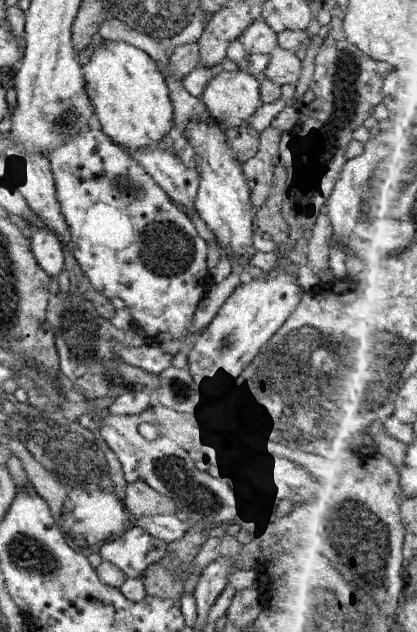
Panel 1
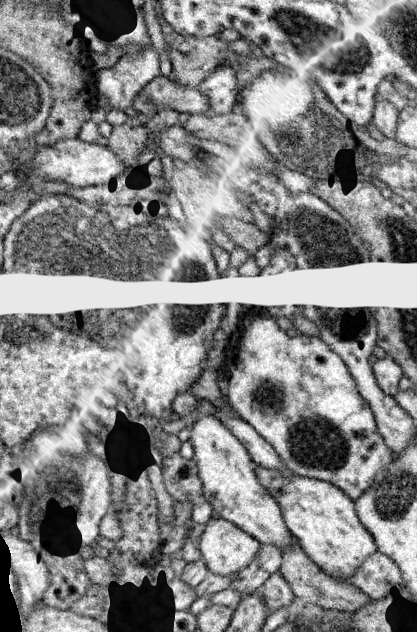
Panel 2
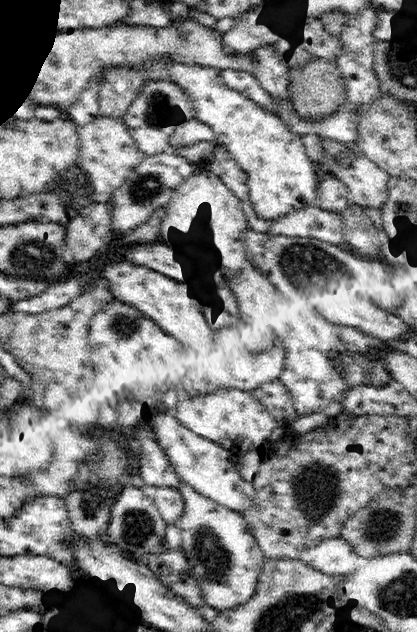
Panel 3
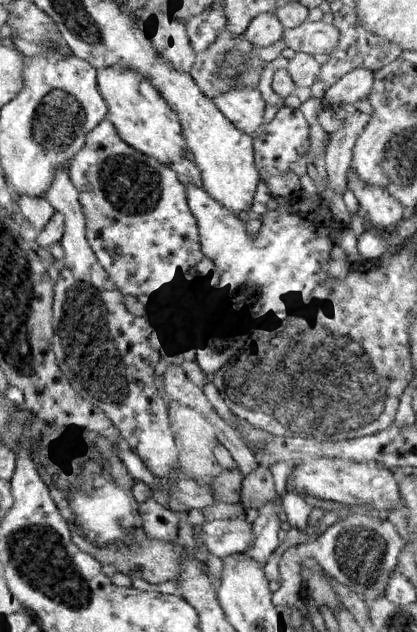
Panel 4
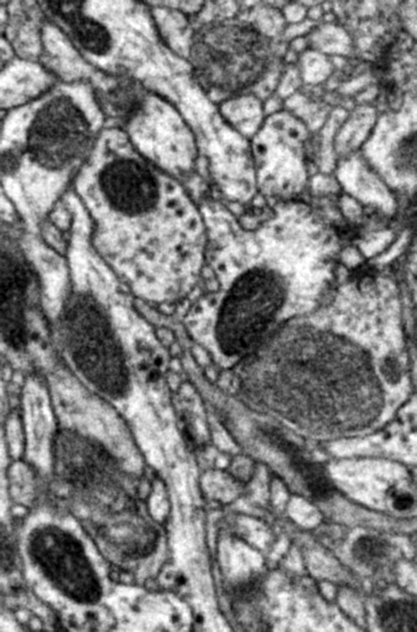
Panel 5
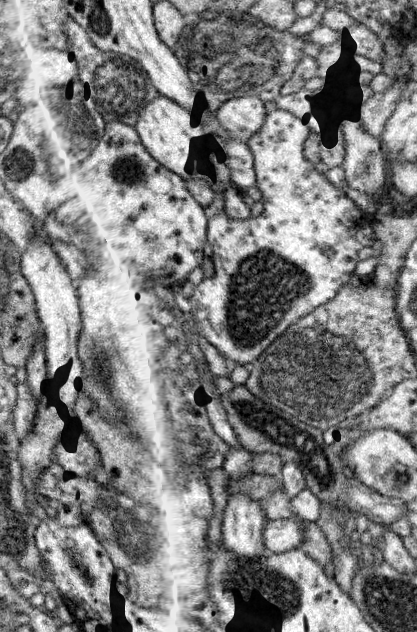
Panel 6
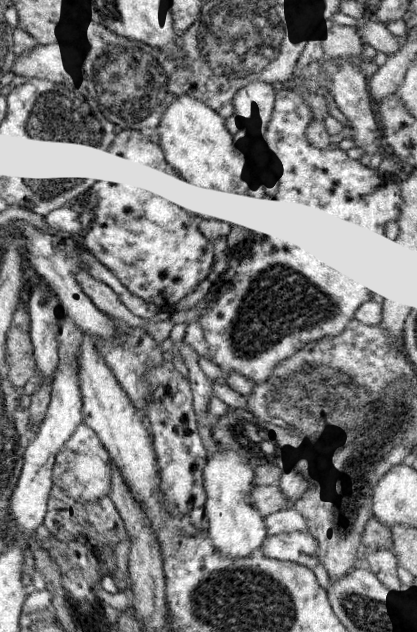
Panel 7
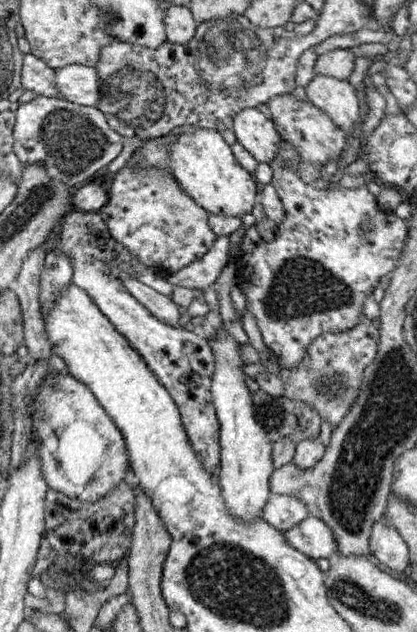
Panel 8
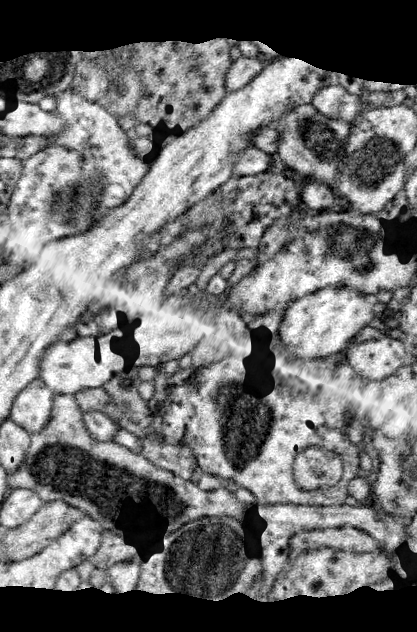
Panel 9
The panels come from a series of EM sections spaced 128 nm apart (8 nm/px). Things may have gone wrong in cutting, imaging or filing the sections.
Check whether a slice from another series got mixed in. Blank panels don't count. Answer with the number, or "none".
3

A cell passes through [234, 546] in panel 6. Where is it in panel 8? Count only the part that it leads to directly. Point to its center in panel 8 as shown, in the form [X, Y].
[247, 457]

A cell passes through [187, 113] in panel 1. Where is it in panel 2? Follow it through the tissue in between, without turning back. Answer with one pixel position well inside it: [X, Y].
[308, 583]

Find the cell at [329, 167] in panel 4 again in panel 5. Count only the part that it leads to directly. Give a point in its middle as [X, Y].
[360, 122]

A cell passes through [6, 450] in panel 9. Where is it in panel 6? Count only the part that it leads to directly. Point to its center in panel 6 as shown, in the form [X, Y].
[280, 536]

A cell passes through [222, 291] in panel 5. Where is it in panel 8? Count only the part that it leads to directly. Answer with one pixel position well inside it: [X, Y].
[314, 283]

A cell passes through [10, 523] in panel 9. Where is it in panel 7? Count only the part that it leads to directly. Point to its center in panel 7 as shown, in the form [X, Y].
[383, 563]

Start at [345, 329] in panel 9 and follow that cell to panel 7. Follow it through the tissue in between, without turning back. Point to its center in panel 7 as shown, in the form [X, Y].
[192, 136]

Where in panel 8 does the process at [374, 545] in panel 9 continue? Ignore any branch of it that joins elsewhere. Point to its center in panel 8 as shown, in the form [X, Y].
[352, 483]

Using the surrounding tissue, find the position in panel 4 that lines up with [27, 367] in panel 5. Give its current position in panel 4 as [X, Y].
[29, 379]

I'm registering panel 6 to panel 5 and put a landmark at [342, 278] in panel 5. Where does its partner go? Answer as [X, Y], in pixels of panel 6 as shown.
[337, 272]

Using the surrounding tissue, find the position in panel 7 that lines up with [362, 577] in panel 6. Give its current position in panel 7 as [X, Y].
[354, 604]

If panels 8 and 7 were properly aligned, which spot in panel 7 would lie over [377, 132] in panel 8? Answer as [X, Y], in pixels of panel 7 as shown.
[381, 99]

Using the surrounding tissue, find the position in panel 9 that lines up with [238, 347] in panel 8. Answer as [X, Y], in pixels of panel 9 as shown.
[182, 341]

